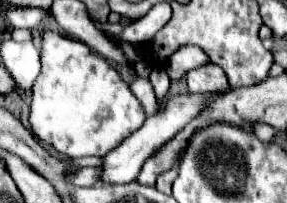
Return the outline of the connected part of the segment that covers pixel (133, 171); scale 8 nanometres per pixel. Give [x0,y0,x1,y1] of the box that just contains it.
[101,94,211,184]

